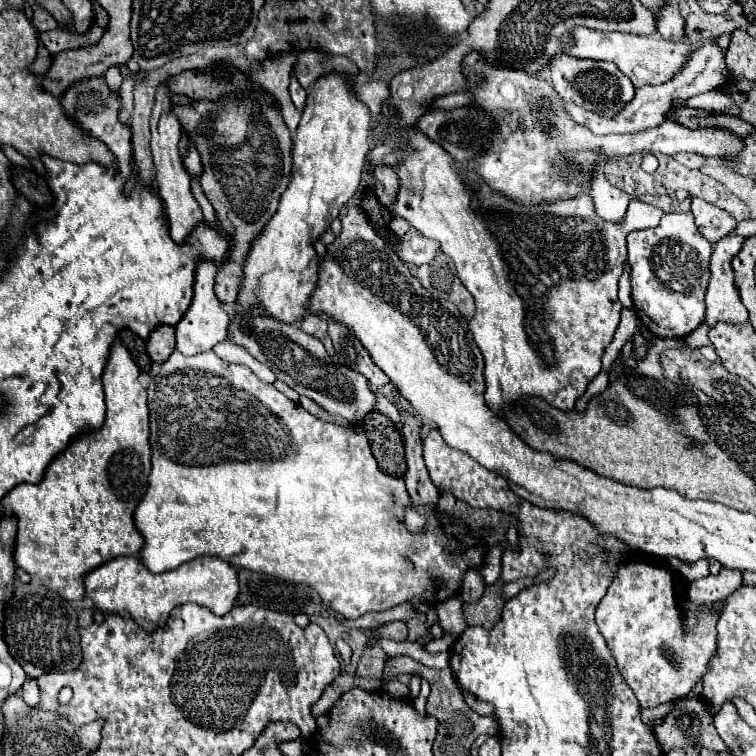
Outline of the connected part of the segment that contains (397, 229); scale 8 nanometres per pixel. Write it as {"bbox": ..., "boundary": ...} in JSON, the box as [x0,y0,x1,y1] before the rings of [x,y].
{"bbox":[391,218,439,266],"boundary":[[[393,218],[391,234],[401,238],[401,242],[393,246],[393,250],[397,256],[401,256],[401,260],[407,266],[427,264],[439,252],[439,242],[431,242],[431,238],[423,238],[423,234],[419,230],[415,230],[403,218]]]}

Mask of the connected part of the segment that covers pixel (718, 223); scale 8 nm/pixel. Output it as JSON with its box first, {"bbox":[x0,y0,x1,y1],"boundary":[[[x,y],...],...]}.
{"bbox":[691,198,737,244],"boundary":[[[693,198],[691,212],[695,216],[699,234],[703,238],[707,238],[711,244],[715,244],[719,238],[731,234],[737,228],[737,222],[729,212],[725,212],[713,204],[707,204],[701,198]]]}

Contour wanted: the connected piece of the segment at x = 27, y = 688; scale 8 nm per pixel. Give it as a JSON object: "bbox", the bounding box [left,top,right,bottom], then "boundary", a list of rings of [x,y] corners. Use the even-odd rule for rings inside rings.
{"bbox":[19,680,39,706],"boundary":[[[27,680],[25,686],[21,686],[19,696],[29,704],[29,706],[37,706],[39,704],[39,688],[37,688],[37,680]]]}

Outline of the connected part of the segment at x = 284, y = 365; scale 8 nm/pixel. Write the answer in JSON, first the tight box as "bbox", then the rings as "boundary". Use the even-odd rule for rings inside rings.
{"bbox":[229,314,375,422],"boundary":[[[233,314],[229,332],[231,332],[231,342],[247,348],[259,362],[269,366],[279,380],[295,388],[299,394],[309,396],[311,400],[321,404],[327,412],[339,414],[349,422],[361,422],[365,414],[373,410],[375,396],[369,388],[367,378],[343,364],[333,362],[323,342],[315,336],[305,334],[301,328],[293,324],[275,322],[267,316],[259,316],[259,318],[253,318],[249,334],[243,334],[239,328],[239,320]]]}

